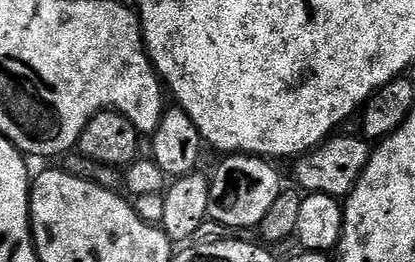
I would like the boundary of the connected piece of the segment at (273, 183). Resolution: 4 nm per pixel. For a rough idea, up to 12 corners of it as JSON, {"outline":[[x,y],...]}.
{"outline":[[221,158],[211,222],[257,227],[284,183],[269,160]]}

